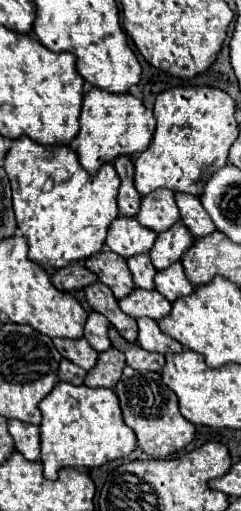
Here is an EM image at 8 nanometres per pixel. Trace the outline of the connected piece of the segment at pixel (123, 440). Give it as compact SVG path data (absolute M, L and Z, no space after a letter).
M57 383L57 387L39 403L39 409L43 413L41 421L41 463L45 469L45 477L55 481L59 469L63 467L101 467L107 461L123 459L135 449L135 435L131 429L127 429L119 401L111 389L91 389L85 385L71 385L71 383Z

